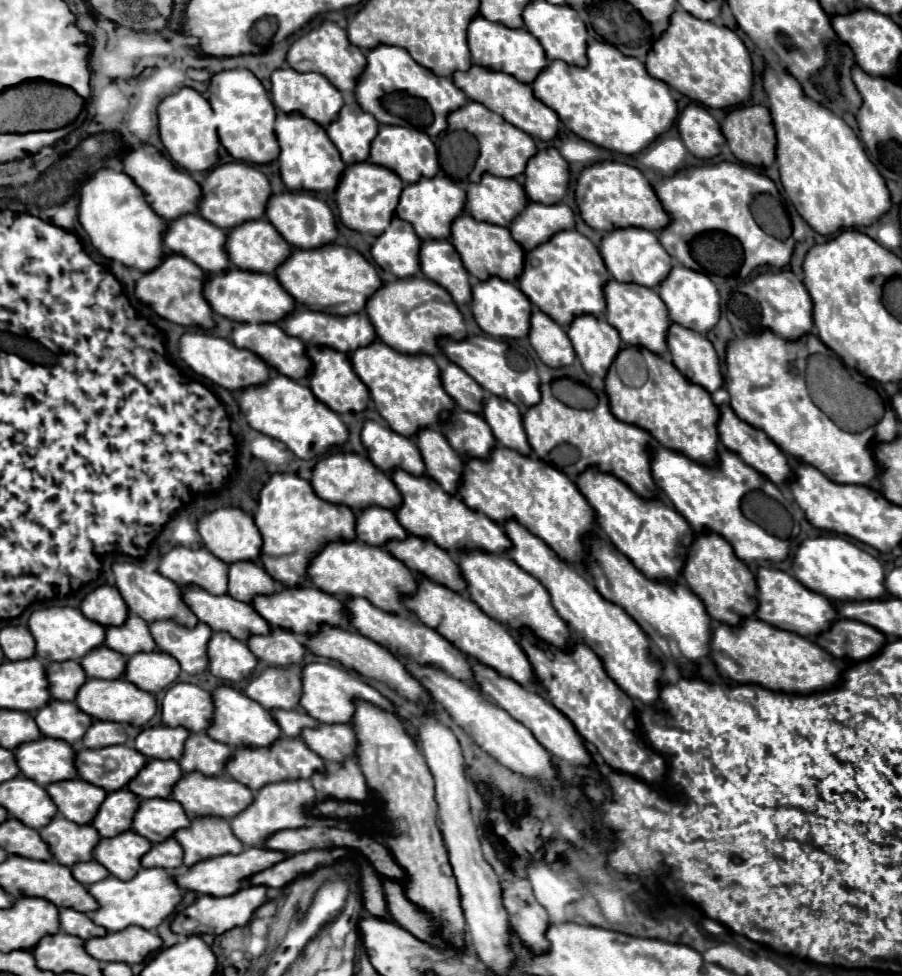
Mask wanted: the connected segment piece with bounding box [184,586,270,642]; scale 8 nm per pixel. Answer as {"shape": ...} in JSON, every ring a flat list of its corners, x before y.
{"shape":[[198,586,184,588,184,600,214,632,228,632,236,640,248,640,252,634,268,634,270,624,252,608,252,604,234,600,232,596,214,596]]}

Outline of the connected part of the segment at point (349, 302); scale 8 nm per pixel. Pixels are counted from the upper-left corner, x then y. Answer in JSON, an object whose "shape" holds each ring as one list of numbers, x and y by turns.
{"shape":[[328,244,316,250,294,250,294,254,276,270,276,278,304,308,334,316,362,312,368,298,382,286,376,268,354,248,340,244]]}

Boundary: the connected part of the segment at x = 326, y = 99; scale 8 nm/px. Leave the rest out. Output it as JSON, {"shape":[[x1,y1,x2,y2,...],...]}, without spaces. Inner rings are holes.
{"shape":[[280,68,272,74,272,90,270,92,272,92,272,100,280,112,284,112,284,114,298,112,304,118,310,118,324,128,330,126,338,118,338,112,344,104,342,94,322,74,296,72,292,68]]}

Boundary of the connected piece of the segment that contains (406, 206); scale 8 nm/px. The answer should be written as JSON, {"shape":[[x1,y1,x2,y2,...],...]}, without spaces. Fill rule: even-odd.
{"shape":[[438,174,434,178,422,178,416,184,408,184,400,196,396,216,410,222,422,240,446,240,450,238,450,226,454,218,458,218,464,212,464,206,466,192,448,176]]}

